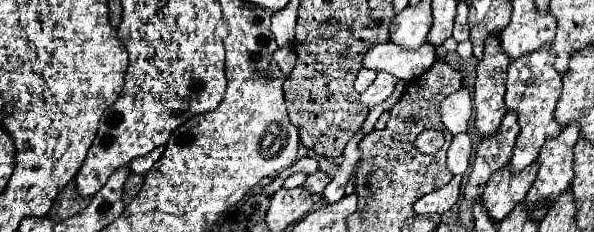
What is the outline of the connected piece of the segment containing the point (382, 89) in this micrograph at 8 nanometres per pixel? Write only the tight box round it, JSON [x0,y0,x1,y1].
[361,71,397,107]

